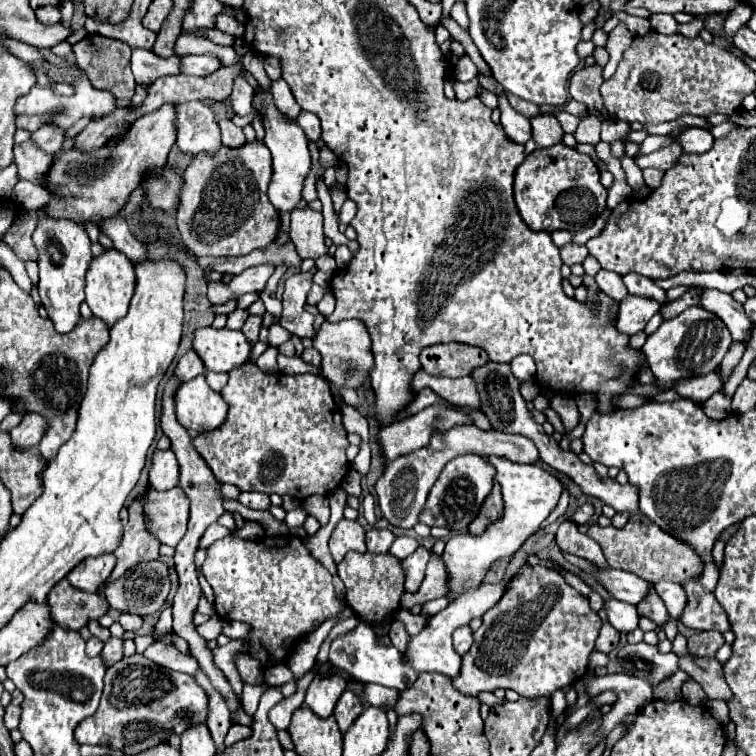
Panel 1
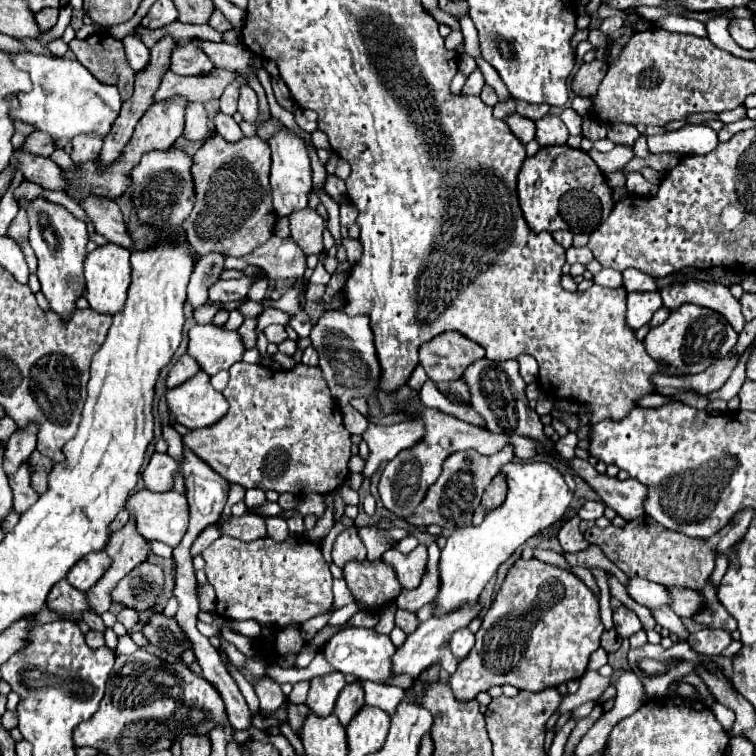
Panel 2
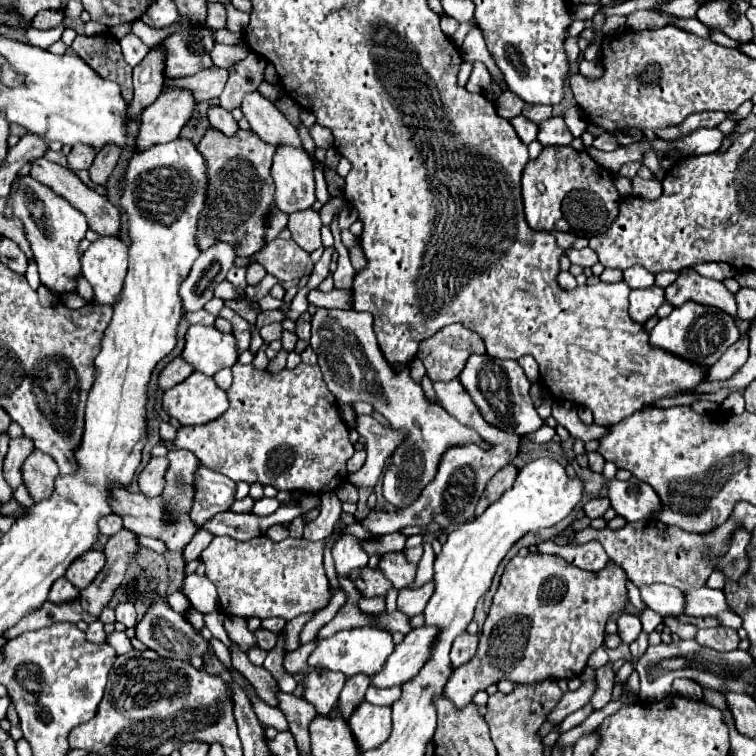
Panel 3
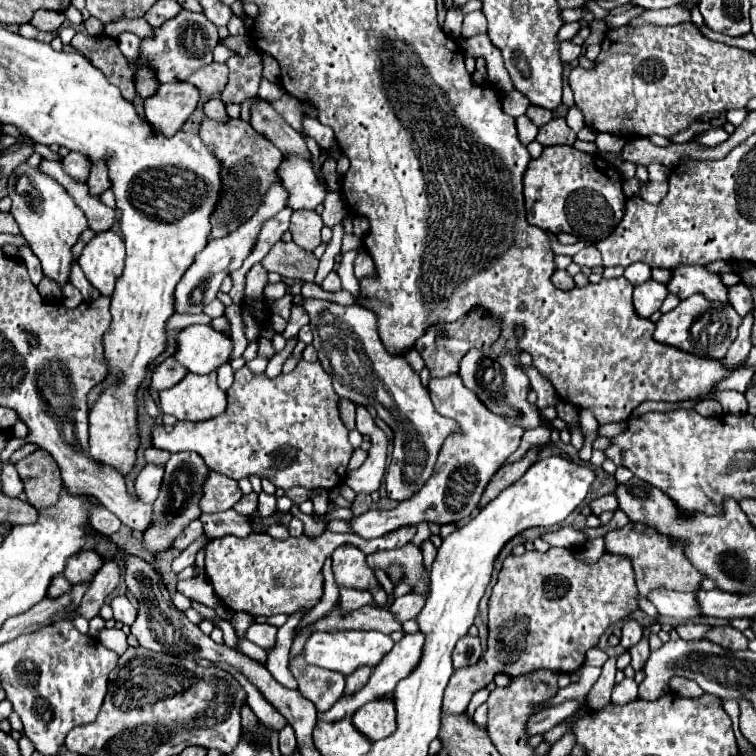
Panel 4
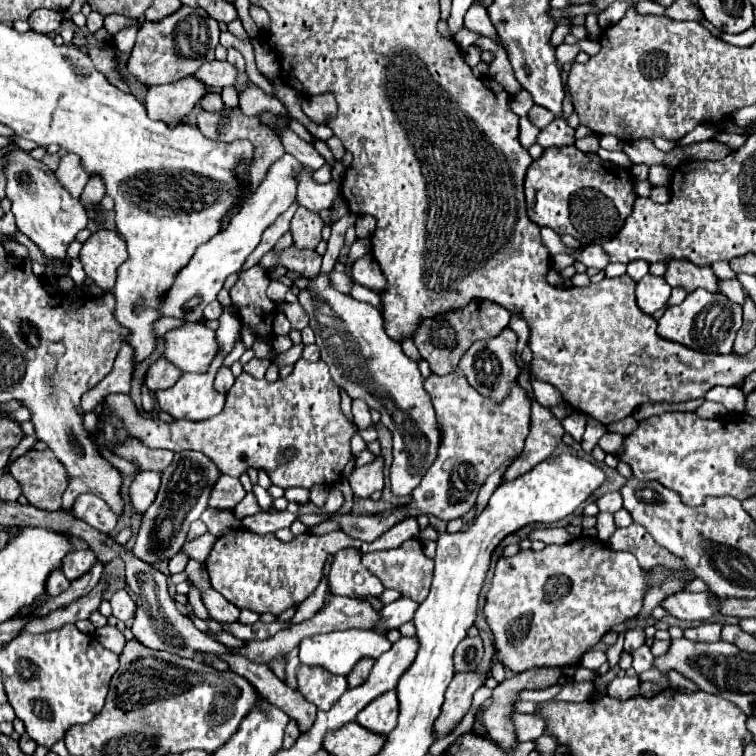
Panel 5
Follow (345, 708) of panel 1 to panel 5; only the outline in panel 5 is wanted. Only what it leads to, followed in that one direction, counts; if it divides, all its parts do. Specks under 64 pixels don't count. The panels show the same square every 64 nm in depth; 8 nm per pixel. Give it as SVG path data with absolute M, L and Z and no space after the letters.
M360 660L360 664L356 664L356 668L346 676L346 680L348 680L348 688L356 688L356 686L360 686L366 678L368 678L368 674L370 674L370 670L372 670L372 660Z

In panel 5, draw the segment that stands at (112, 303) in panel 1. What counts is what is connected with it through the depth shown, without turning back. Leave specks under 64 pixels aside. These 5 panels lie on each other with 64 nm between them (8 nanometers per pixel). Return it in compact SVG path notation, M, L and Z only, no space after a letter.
M98 230L94 232L80 250L80 262L86 276L110 292L116 282L118 266L126 260L126 244L118 232Z

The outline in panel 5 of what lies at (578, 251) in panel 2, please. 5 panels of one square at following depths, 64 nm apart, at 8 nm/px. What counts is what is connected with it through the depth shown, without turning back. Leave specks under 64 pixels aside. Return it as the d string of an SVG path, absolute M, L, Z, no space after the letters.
M598 244L584 246L584 250L576 256L576 260L586 264L588 268L598 268L598 270L604 270L608 266L608 256L604 256L602 246L598 246Z

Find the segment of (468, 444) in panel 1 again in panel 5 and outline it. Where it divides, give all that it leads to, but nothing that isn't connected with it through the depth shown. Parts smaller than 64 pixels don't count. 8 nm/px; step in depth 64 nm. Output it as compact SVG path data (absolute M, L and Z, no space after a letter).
M326 274L312 280L312 286L298 294L298 302L310 316L310 328L316 334L320 358L328 364L336 386L352 400L364 400L370 408L378 410L382 424L394 436L394 462L390 466L392 494L412 494L436 460L442 436L418 364L404 356L398 342L388 338L382 314L374 306L356 302L352 296L334 290Z

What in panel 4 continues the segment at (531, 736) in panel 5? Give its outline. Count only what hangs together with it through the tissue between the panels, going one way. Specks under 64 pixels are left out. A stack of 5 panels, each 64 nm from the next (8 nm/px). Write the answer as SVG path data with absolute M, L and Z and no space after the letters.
M568 700L568 702L562 702L562 704L556 704L556 706L550 706L542 712L538 712L536 716L532 716L532 720L528 722L528 732L530 734L542 734L542 732L548 732L550 728L554 728L556 724L564 722L572 712L576 712L582 704L578 700Z

